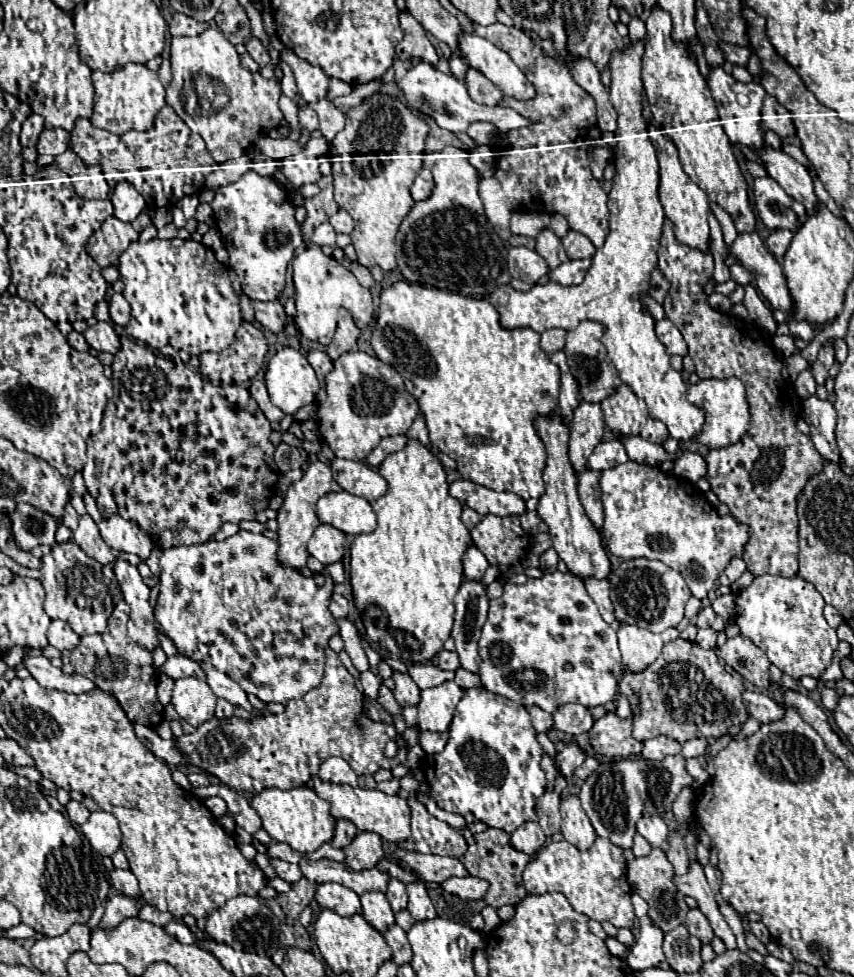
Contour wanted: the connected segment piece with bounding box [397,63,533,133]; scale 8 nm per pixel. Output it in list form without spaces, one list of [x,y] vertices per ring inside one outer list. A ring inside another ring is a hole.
[[[419,63],[419,65],[411,67],[407,71],[407,75],[403,79],[399,79],[397,83],[399,83],[399,87],[405,95],[407,105],[413,111],[419,111],[423,115],[433,117],[439,127],[443,127],[447,131],[453,131],[453,133],[465,131],[475,121],[491,121],[501,133],[507,133],[511,129],[519,129],[519,127],[525,127],[525,125],[533,123],[531,119],[525,119],[521,113],[517,113],[509,107],[487,107],[487,105],[479,105],[479,103],[471,101],[465,83],[457,81],[455,77],[451,77],[447,73],[441,73],[439,69],[431,67],[429,63]]]

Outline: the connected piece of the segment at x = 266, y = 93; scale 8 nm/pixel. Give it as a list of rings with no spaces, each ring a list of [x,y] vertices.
[[[215,27],[205,29],[195,37],[173,37],[171,41],[171,67],[173,67],[173,81],[167,87],[167,105],[175,109],[175,113],[187,123],[193,133],[199,133],[207,143],[211,157],[217,163],[233,159],[245,149],[255,143],[261,135],[269,133],[271,129],[279,127],[283,113],[279,109],[281,97],[281,83],[277,79],[265,79],[261,73],[249,73],[241,67],[239,53],[235,47],[223,37],[223,33]]]

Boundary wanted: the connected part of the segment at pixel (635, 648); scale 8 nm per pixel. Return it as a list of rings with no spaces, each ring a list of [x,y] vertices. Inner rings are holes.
[[[633,625],[621,627],[617,631],[617,637],[625,671],[643,671],[645,667],[649,667],[649,663],[657,659],[663,647],[661,635],[655,635]]]

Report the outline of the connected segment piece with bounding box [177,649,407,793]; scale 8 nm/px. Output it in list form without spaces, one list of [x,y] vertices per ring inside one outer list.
[[[327,649],[327,665],[325,665],[325,677],[321,685],[313,691],[309,691],[303,699],[289,701],[285,713],[273,715],[257,715],[253,721],[241,721],[237,717],[231,719],[217,719],[213,717],[211,721],[203,723],[197,727],[191,735],[181,735],[177,737],[177,749],[187,757],[189,763],[201,767],[203,771],[215,775],[223,785],[235,789],[235,791],[249,791],[249,793],[259,793],[267,787],[277,787],[277,789],[293,789],[305,785],[313,775],[317,775],[319,765],[331,757],[343,757],[351,769],[357,775],[375,775],[377,769],[393,769],[399,763],[407,759],[407,749],[403,749],[403,739],[399,741],[399,753],[397,757],[389,759],[383,755],[385,743],[395,737],[395,727],[387,723],[375,723],[367,717],[361,715],[363,709],[363,687],[361,683],[345,669],[345,665],[339,661],[339,655],[333,649]]]

